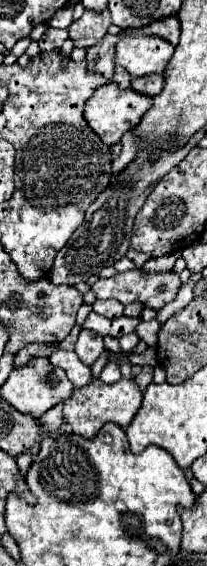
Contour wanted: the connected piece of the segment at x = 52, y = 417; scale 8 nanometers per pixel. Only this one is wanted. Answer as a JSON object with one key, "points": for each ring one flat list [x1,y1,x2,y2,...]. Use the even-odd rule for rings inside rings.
{"points":[[57,404,57,406,53,406,51,410,47,410,47,412,39,418,39,422,41,422,45,434,55,434,55,432,61,430,61,424,65,422,65,420,63,420,63,412,61,412,61,408,63,408,63,406]]}

